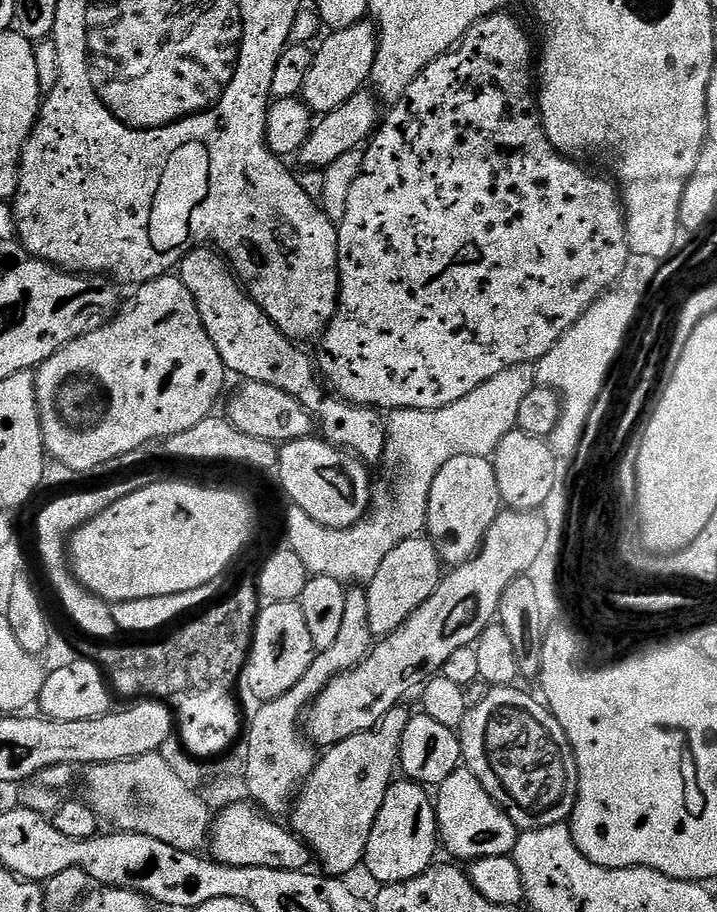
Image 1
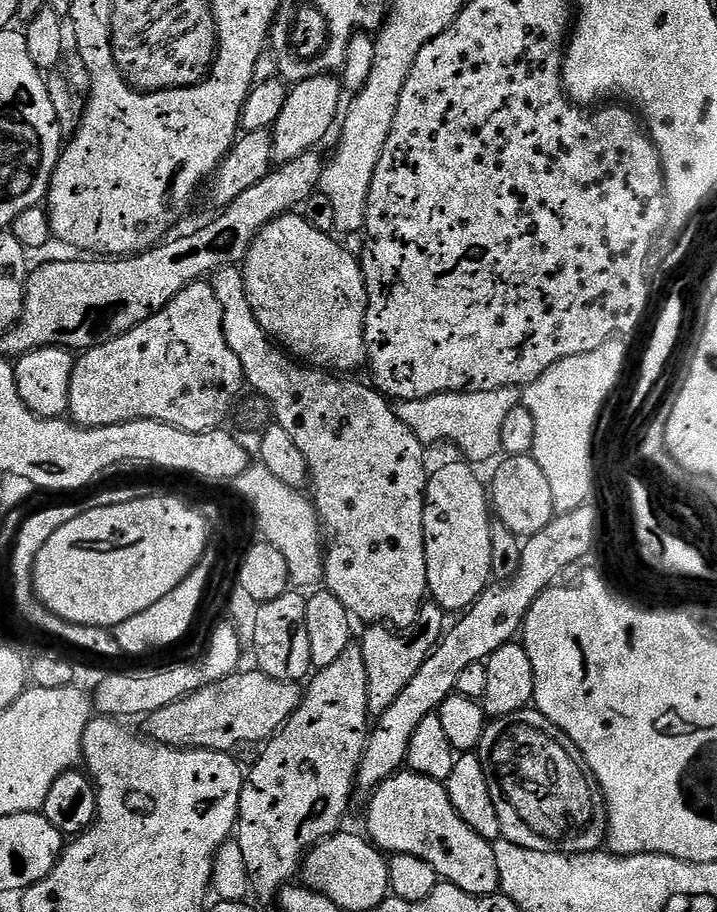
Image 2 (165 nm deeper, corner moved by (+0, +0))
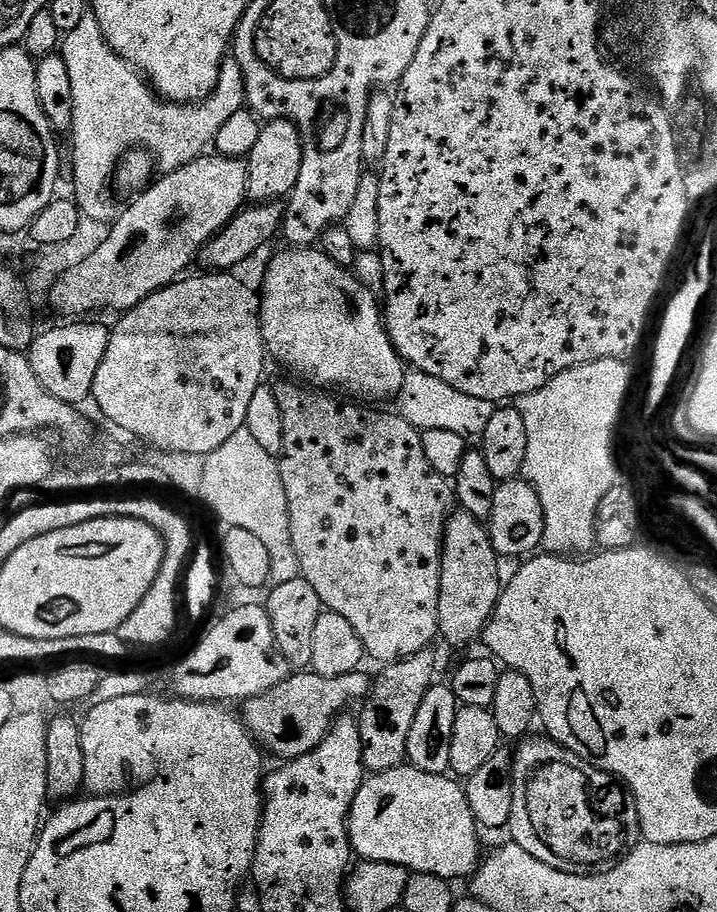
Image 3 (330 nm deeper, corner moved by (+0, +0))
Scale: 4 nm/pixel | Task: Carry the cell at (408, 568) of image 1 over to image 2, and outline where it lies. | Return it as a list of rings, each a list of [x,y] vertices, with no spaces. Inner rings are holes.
[[[425,602],[420,607],[416,623],[407,630],[393,630],[388,626],[368,626],[363,630],[364,641],[359,641],[362,658],[368,675],[368,711],[379,718],[386,709],[406,690],[410,678],[422,670],[422,662],[435,650],[440,637],[446,631],[446,613],[435,602]]]

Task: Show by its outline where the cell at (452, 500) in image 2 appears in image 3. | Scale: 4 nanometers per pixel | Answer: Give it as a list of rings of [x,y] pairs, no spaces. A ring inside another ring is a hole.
[[[456,510],[448,517],[441,564],[440,636],[452,644],[479,641],[500,604],[502,560],[496,554],[489,529],[468,511]]]

